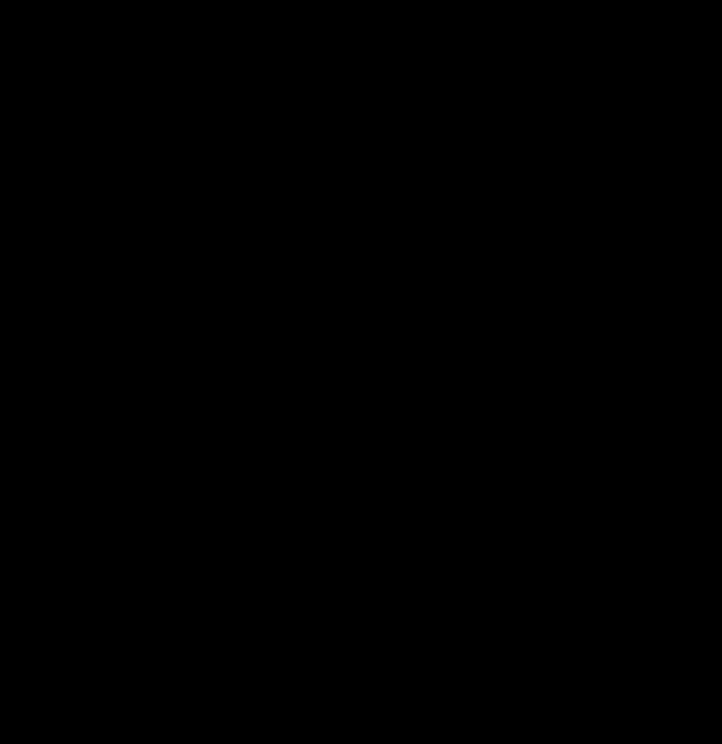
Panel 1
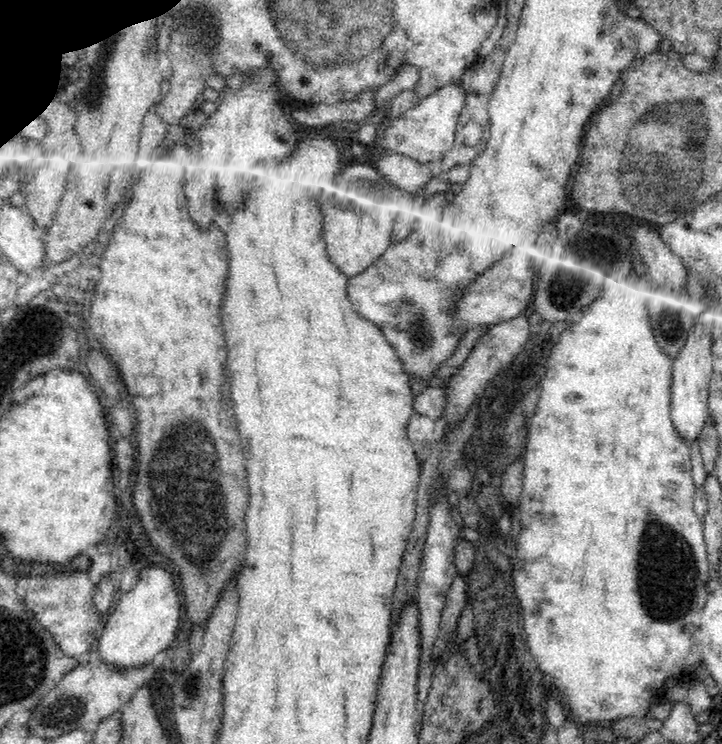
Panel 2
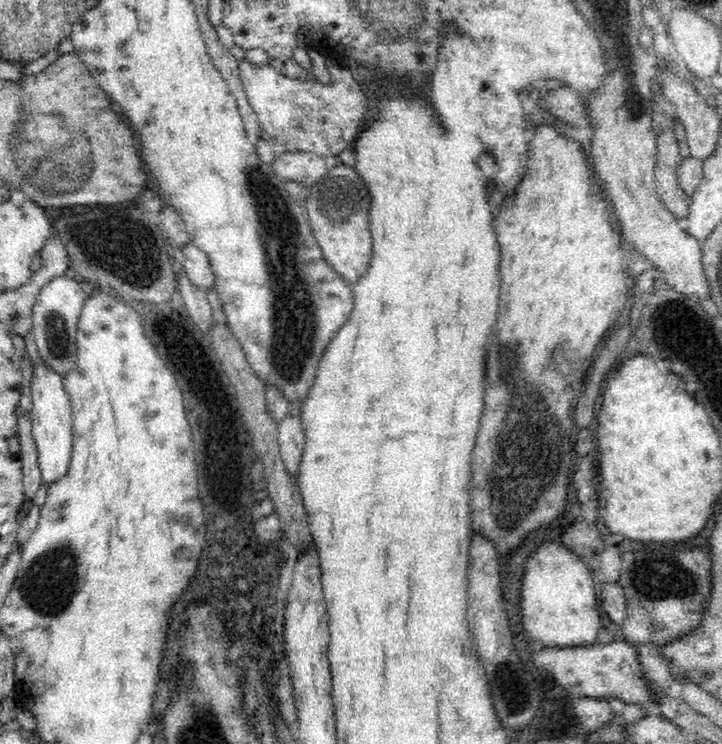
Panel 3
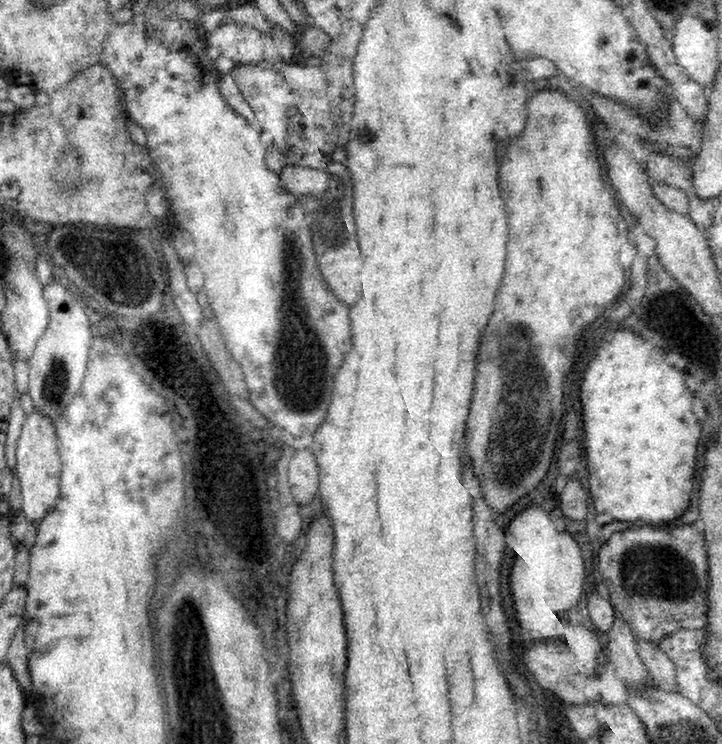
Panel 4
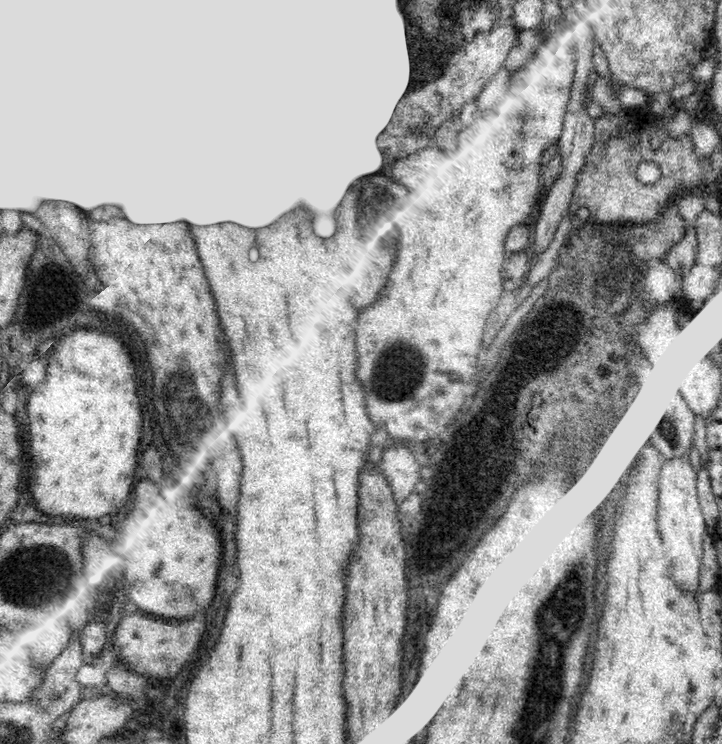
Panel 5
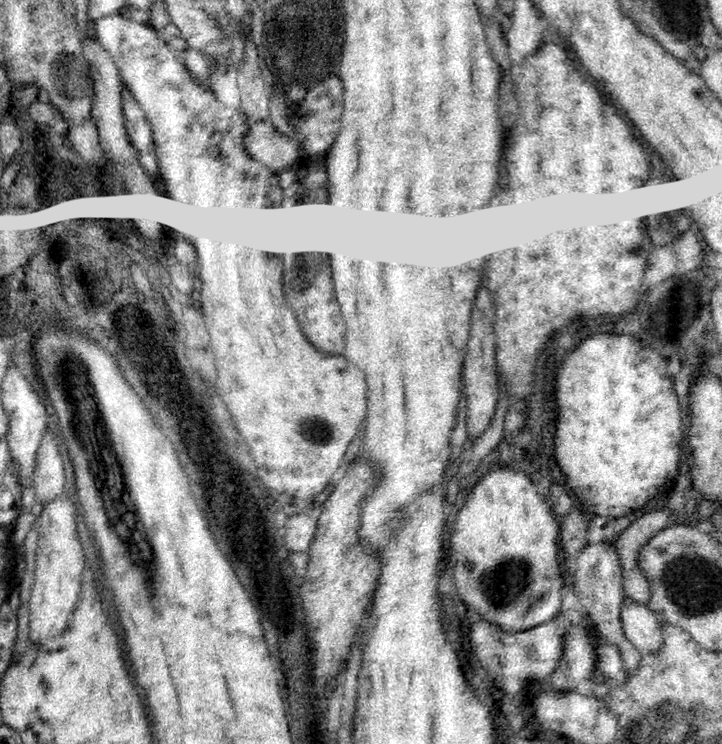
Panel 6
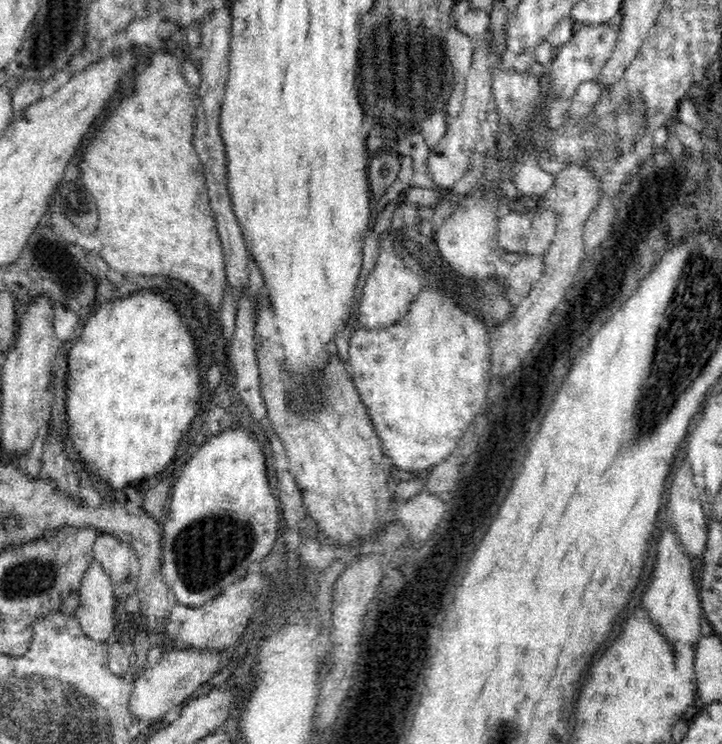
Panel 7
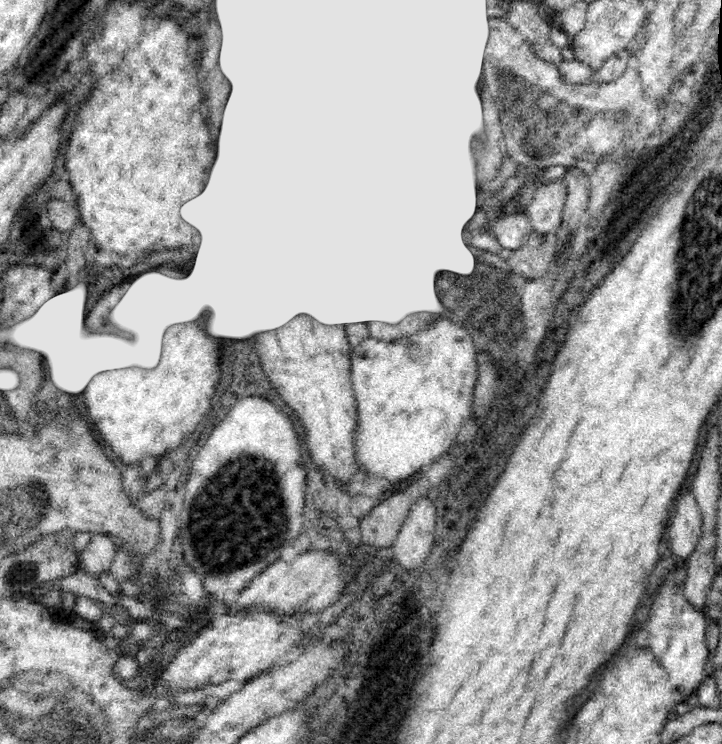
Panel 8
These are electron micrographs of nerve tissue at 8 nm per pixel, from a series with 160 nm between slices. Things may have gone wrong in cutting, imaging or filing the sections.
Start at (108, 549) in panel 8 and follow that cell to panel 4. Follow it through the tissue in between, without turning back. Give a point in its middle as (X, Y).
(661, 669)

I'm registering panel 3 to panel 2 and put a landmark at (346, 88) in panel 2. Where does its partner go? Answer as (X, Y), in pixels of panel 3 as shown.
(373, 89)

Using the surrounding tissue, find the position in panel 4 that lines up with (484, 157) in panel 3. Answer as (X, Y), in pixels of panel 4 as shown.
(484, 137)

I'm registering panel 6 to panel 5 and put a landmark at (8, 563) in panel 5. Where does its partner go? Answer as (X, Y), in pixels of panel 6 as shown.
(711, 576)

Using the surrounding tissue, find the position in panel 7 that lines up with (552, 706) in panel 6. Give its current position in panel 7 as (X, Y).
(160, 689)

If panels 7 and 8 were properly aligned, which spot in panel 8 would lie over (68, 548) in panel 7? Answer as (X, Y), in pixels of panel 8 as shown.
(69, 544)

